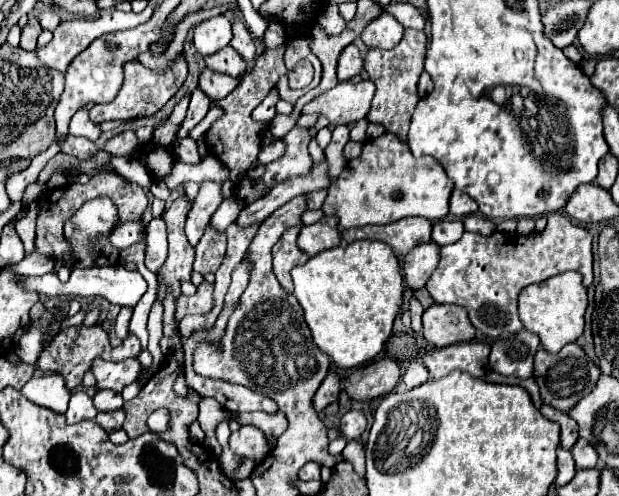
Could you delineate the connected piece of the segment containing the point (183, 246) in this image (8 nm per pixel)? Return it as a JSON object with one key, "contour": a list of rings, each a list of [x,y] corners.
{"contour":[[[186,197],[176,199],[170,209],[162,215],[168,225],[168,259],[158,269],[158,301],[164,301],[168,295],[180,297],[180,283],[190,281],[192,275],[192,251],[194,247],[188,243],[184,235],[186,213],[190,211],[190,203]]]}

